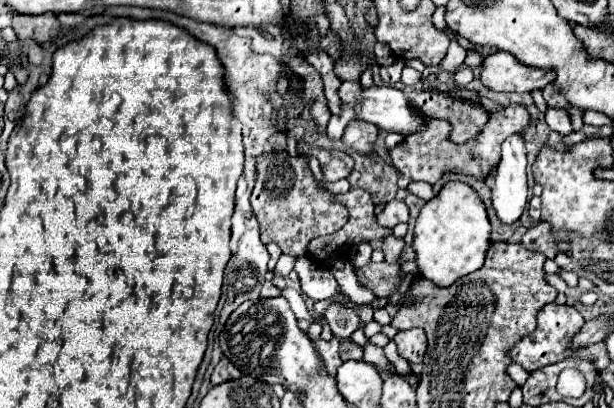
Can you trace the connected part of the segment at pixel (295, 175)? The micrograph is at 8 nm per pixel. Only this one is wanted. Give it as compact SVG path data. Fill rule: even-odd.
M271 151L257 159L257 185L251 195L251 205L265 245L277 243L285 255L305 255L311 239L335 233L349 219L347 209L329 199L331 193L317 187L305 157L291 157L287 151Z

